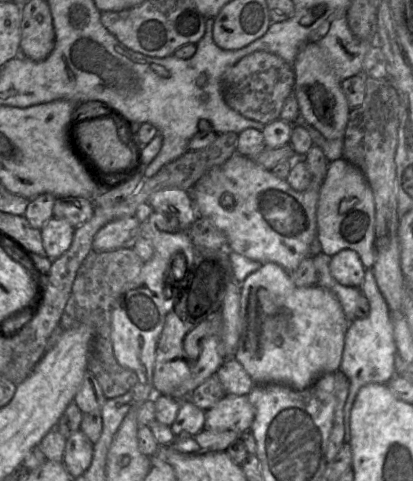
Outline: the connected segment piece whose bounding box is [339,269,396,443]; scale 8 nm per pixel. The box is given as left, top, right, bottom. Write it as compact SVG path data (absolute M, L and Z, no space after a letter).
M366 269L360 290L369 301L370 312L366 318L356 318L350 323L339 368L349 380L348 395L344 404L344 443L350 443L351 409L359 389L370 383L387 384L395 375L396 346L391 311L377 286L372 269Z

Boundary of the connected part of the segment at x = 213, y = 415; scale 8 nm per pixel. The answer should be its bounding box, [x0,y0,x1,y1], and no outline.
[204,395,255,434]

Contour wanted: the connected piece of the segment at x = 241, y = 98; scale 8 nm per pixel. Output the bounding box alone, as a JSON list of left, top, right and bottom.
[220,51,294,125]

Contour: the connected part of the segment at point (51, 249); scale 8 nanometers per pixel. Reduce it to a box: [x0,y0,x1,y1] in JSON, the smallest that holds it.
[41,217,75,261]

